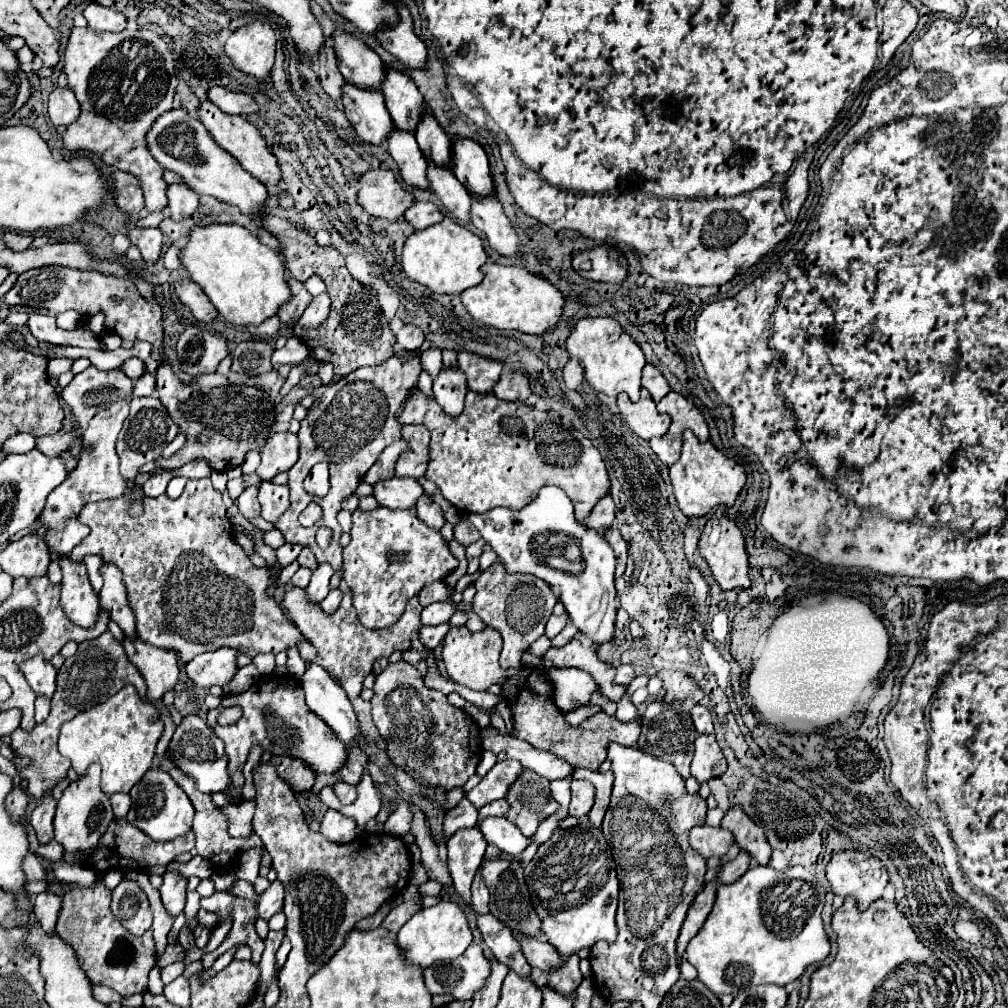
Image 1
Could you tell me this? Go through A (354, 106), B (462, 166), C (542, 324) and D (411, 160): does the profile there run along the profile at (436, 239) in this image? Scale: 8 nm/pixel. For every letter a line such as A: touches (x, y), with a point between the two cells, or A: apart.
A: apart
B: apart
C: touches (479, 282)
D: apart

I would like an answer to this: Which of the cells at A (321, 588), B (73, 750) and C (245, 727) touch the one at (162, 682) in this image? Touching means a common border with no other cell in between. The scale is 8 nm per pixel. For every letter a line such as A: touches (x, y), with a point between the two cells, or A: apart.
A: apart
B: touches (150, 703)
C: apart

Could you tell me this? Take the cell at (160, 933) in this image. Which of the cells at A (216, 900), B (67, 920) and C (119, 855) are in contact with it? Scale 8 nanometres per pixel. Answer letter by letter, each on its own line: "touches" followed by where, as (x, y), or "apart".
A: apart
B: touches (154, 943)
C: touches (134, 868)

